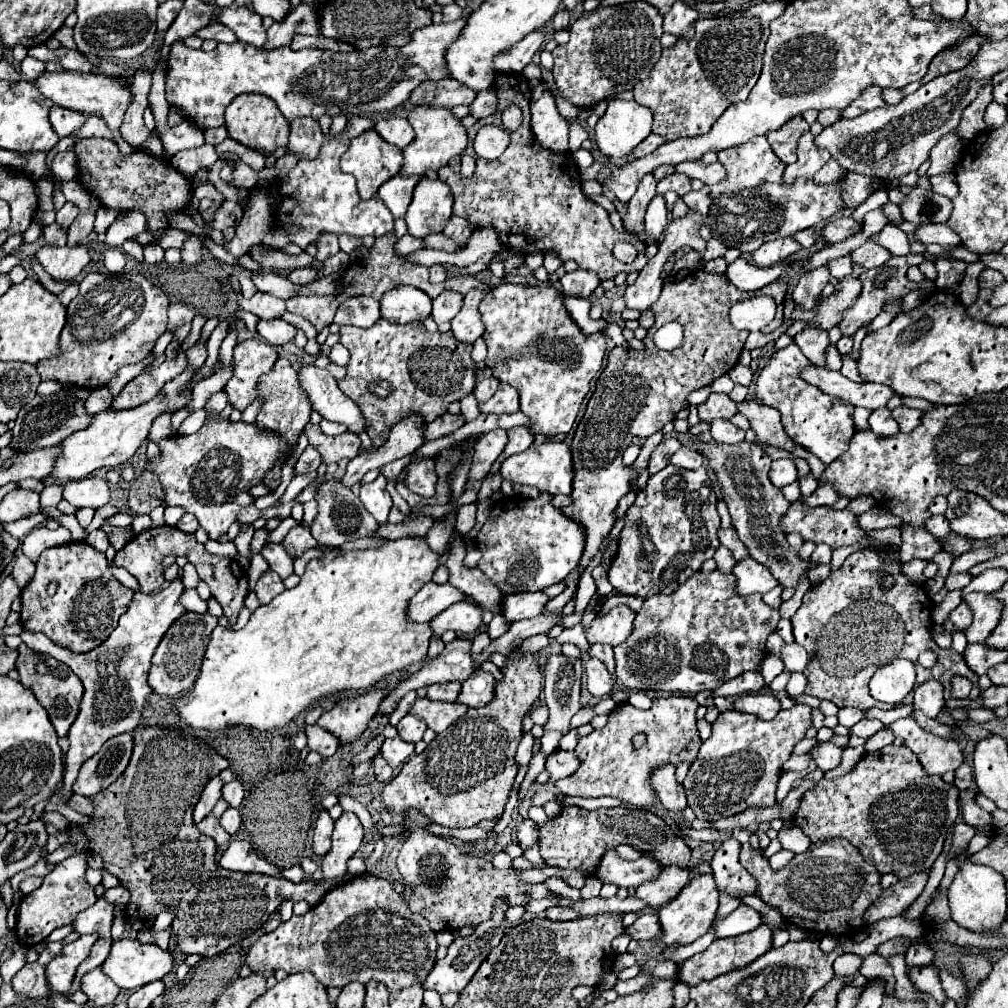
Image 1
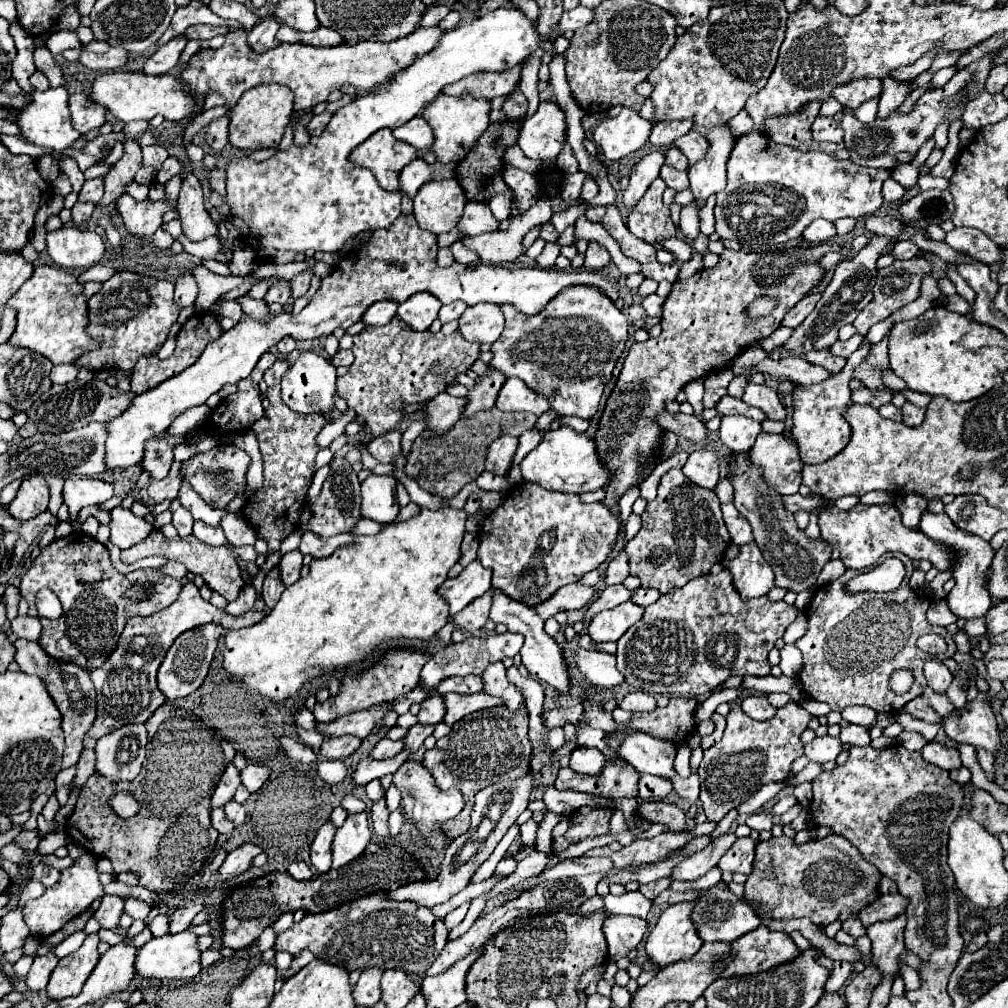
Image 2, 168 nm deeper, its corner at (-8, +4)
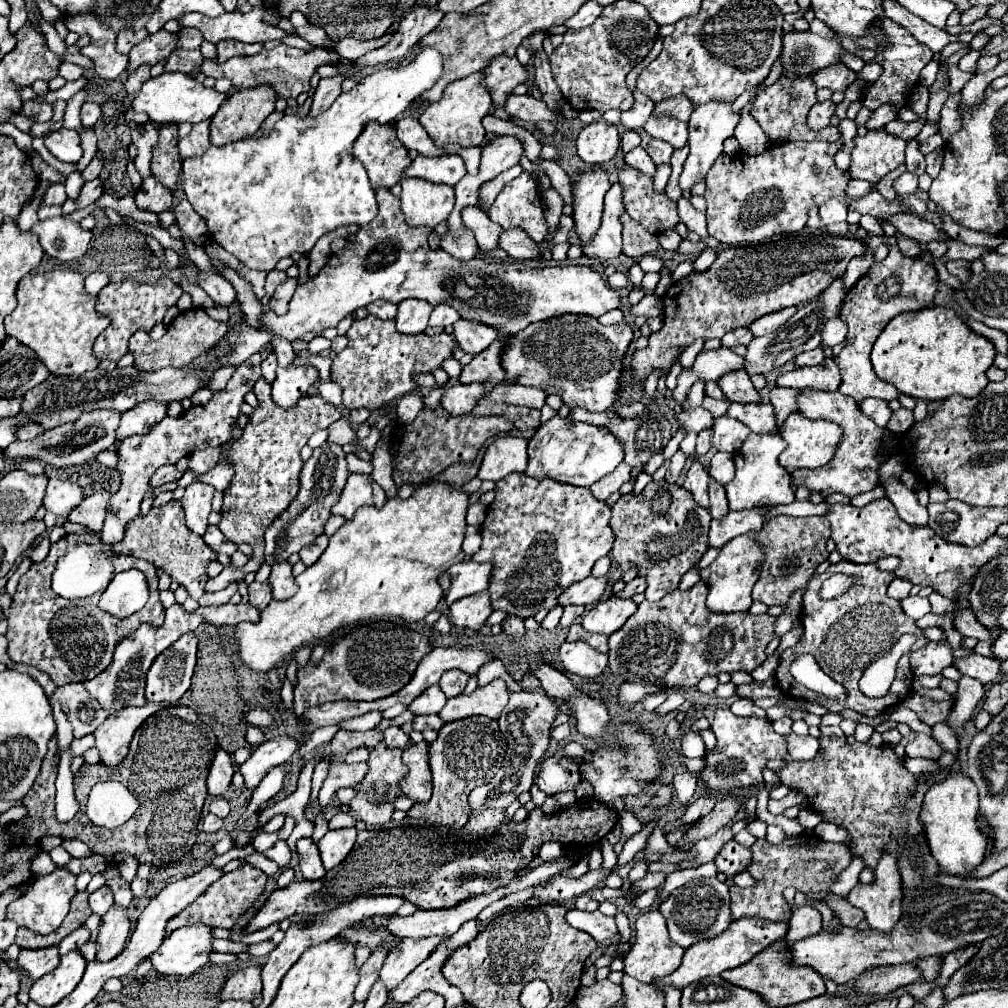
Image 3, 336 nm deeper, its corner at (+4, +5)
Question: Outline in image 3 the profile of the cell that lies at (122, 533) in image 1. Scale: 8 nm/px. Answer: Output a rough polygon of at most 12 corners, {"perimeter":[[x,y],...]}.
{"perimeter":[[261,354],[221,392],[117,446],[123,482],[101,530],[115,544],[157,468],[223,446]]}

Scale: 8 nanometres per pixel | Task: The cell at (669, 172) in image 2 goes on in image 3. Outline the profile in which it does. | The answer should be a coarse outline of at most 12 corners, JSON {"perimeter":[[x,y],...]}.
{"perimeter":[[643,146],[625,154],[625,162],[639,172],[655,176],[655,164]]}

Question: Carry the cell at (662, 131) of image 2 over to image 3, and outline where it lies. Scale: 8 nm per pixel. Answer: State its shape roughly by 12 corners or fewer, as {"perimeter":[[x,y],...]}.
{"perimeter":[[685,94],[659,102],[657,114],[675,116],[687,122],[693,108]]}

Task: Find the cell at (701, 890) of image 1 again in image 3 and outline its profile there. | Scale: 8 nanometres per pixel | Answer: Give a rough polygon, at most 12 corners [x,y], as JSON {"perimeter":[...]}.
{"perimeter":[[659,910],[635,922],[623,972],[643,984],[669,976],[683,948]]}

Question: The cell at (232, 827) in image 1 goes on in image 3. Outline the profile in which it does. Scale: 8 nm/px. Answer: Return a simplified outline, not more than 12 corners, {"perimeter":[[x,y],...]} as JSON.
{"perimeter":[[215,796],[209,804],[211,814],[225,818],[229,802],[223,796]]}

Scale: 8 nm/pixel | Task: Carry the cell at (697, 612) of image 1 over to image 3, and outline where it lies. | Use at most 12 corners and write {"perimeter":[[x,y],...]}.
{"perimeter":[[705,584],[643,600],[609,636],[637,684],[753,672],[775,616],[705,608]]}

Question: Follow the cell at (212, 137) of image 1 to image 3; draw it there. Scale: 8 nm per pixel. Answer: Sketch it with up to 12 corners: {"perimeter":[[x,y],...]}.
{"perimeter":[[209,120],[193,124],[179,140],[181,158],[209,150]]}

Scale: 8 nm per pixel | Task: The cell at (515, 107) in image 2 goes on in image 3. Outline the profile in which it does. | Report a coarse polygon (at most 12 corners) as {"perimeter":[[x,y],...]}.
{"perimeter":[[531,94],[509,96],[505,112],[525,122],[551,120],[557,116],[543,100]]}

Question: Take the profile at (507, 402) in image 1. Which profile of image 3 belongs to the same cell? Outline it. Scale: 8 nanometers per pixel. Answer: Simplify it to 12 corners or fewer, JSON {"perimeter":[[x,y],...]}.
{"perimeter":[[497,384],[489,394],[497,402],[543,408],[547,392]]}

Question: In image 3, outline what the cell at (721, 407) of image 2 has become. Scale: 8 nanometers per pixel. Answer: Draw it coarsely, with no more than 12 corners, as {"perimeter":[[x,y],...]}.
{"perimeter":[[771,402],[731,404],[727,416],[755,434],[777,434]]}

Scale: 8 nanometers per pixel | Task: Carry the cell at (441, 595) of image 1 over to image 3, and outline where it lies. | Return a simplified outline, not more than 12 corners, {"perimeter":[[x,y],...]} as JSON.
{"perimeter":[[461,562],[449,568],[447,604],[489,588],[493,564]]}

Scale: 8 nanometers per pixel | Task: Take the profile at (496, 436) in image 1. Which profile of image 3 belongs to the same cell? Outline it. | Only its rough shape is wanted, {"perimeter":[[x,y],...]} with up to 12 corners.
{"perimeter":[[501,436],[485,450],[479,478],[527,470],[527,440]]}

